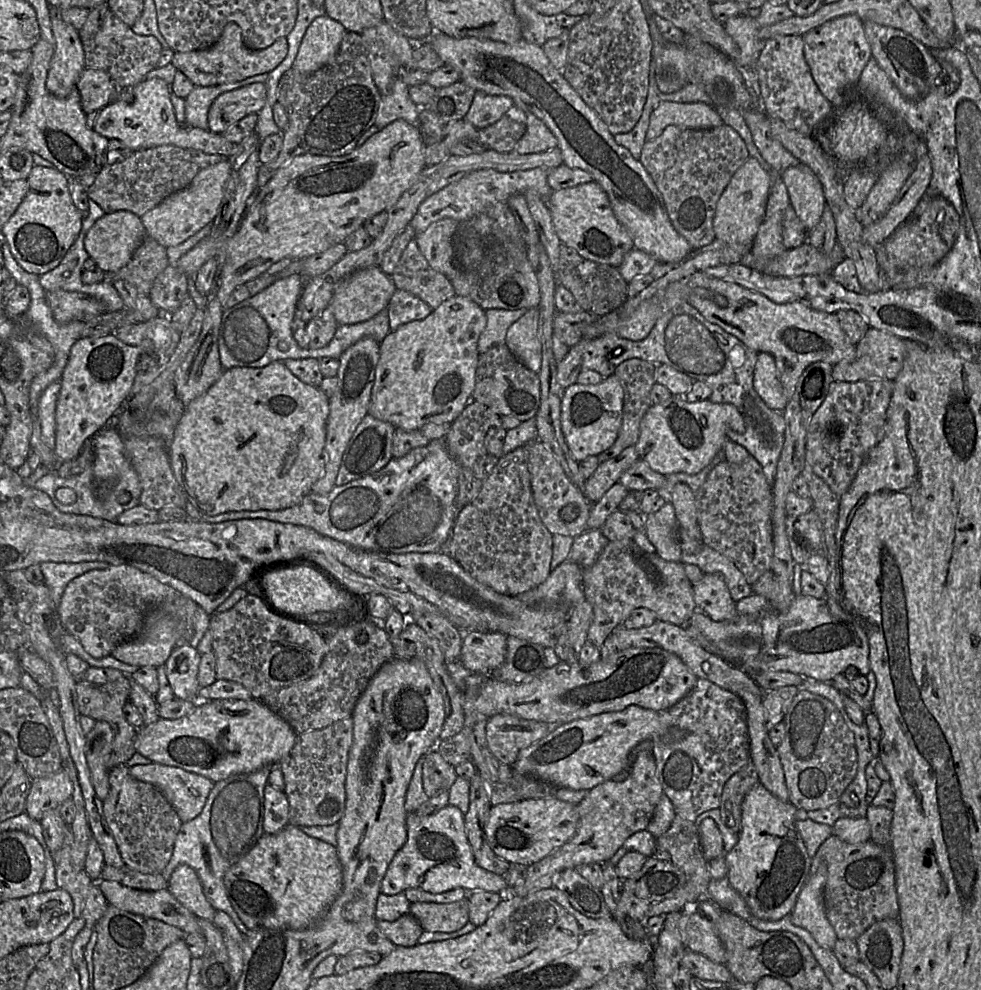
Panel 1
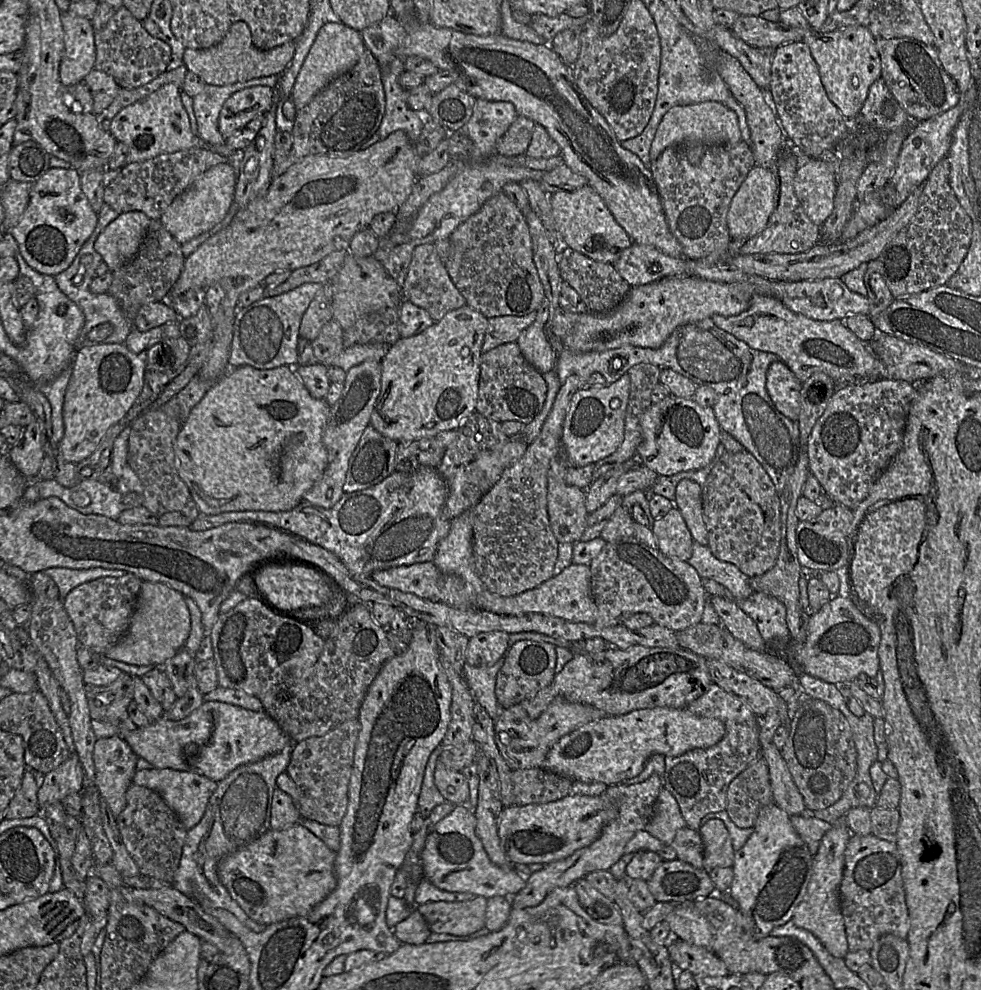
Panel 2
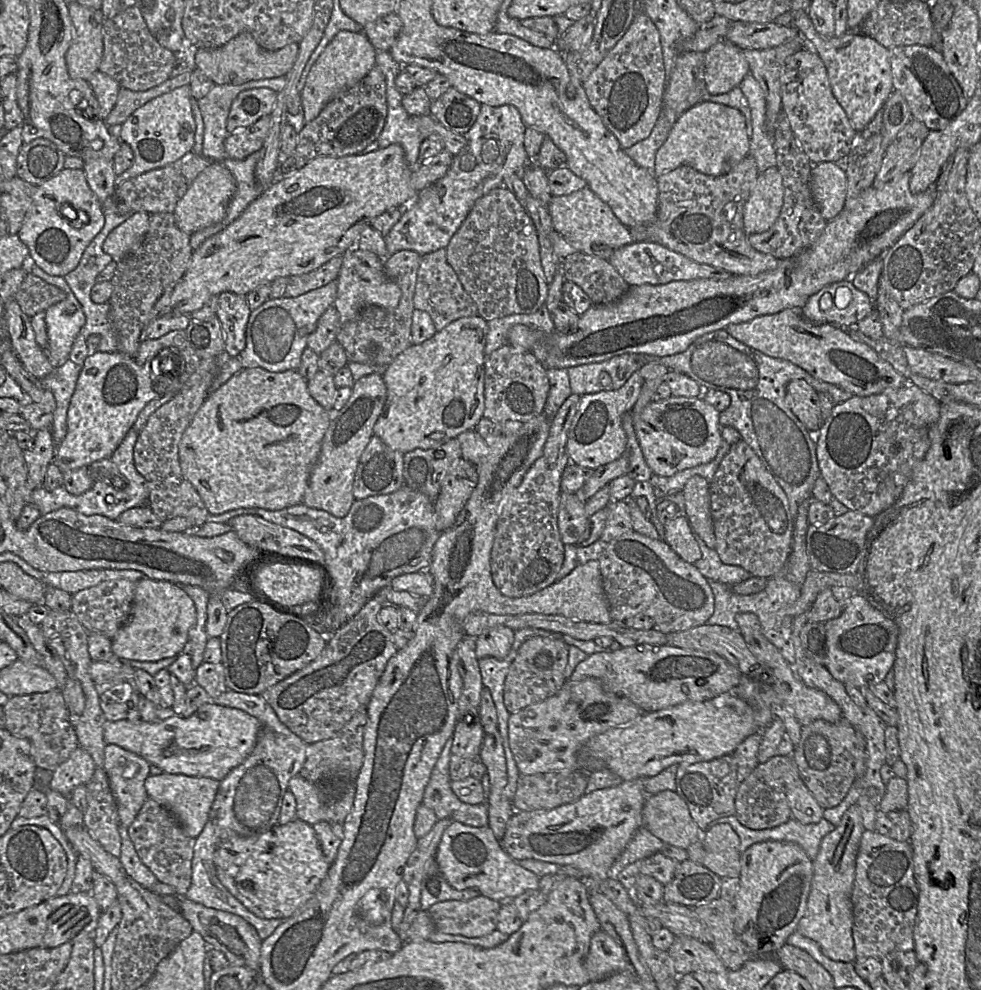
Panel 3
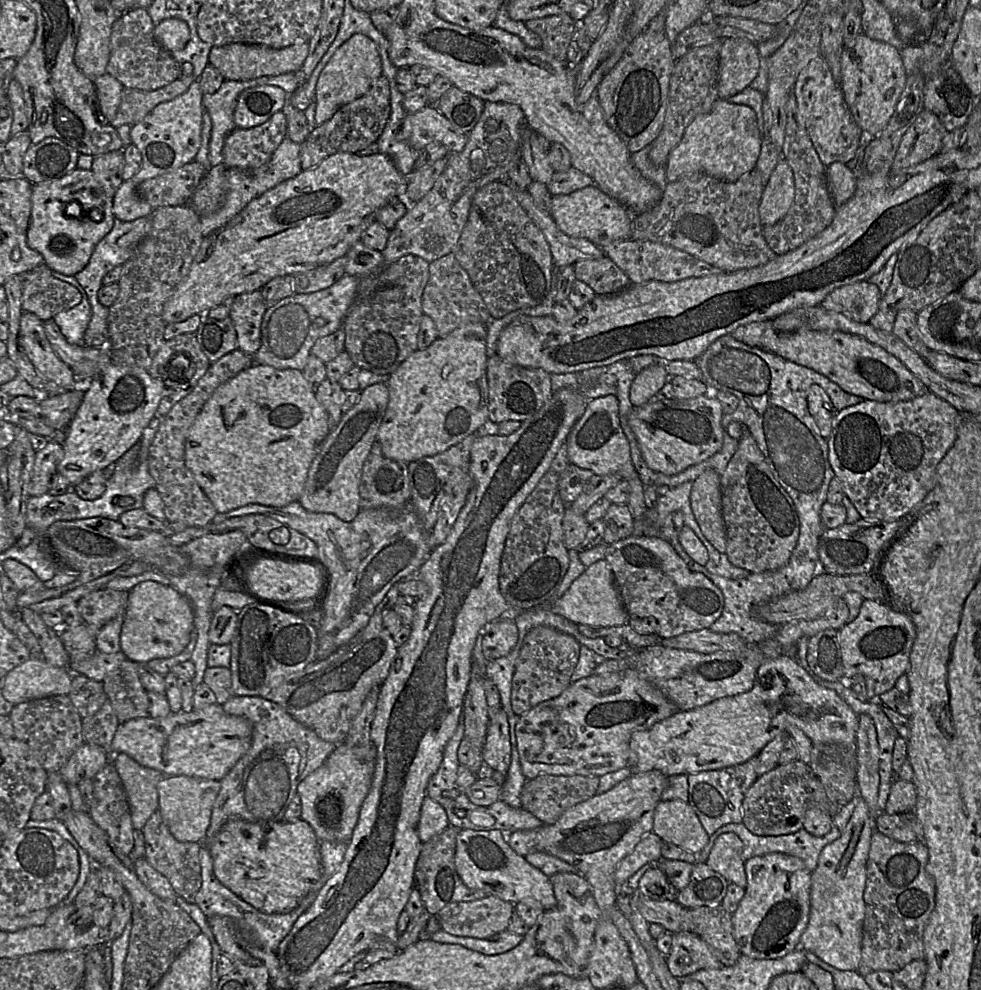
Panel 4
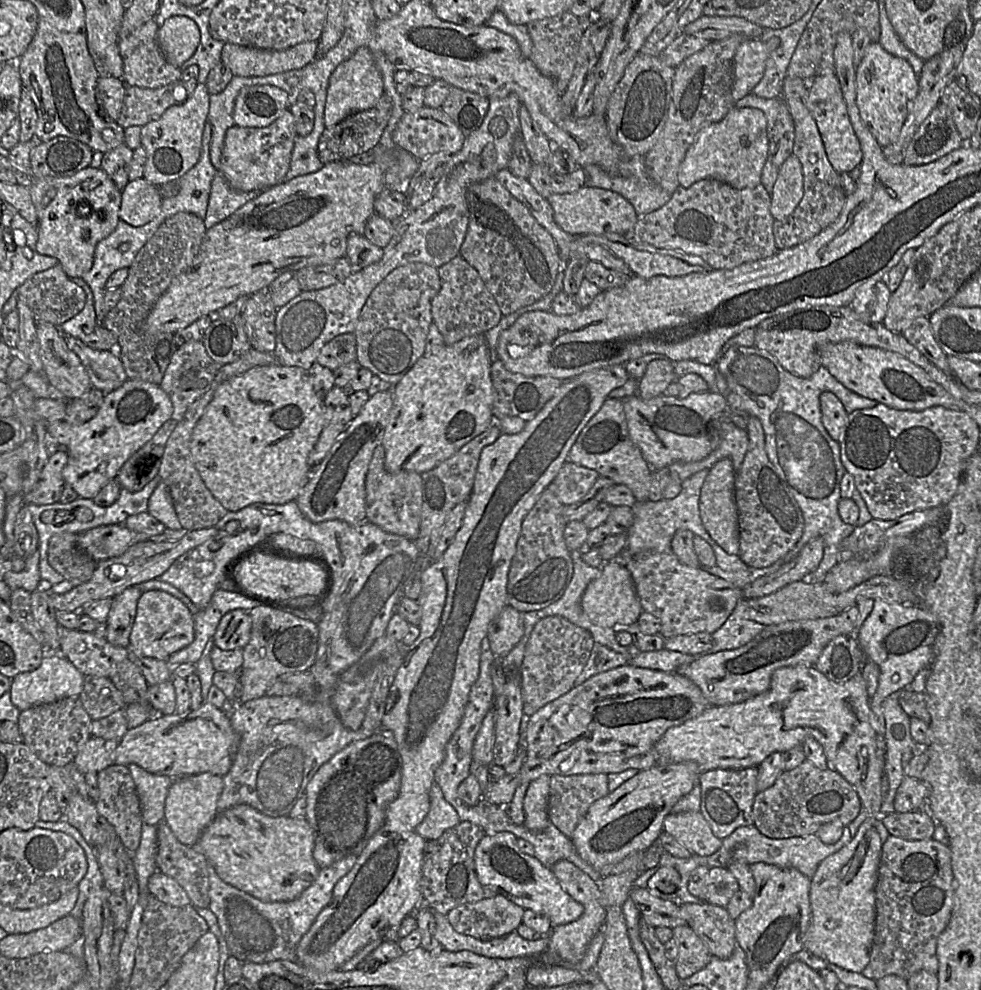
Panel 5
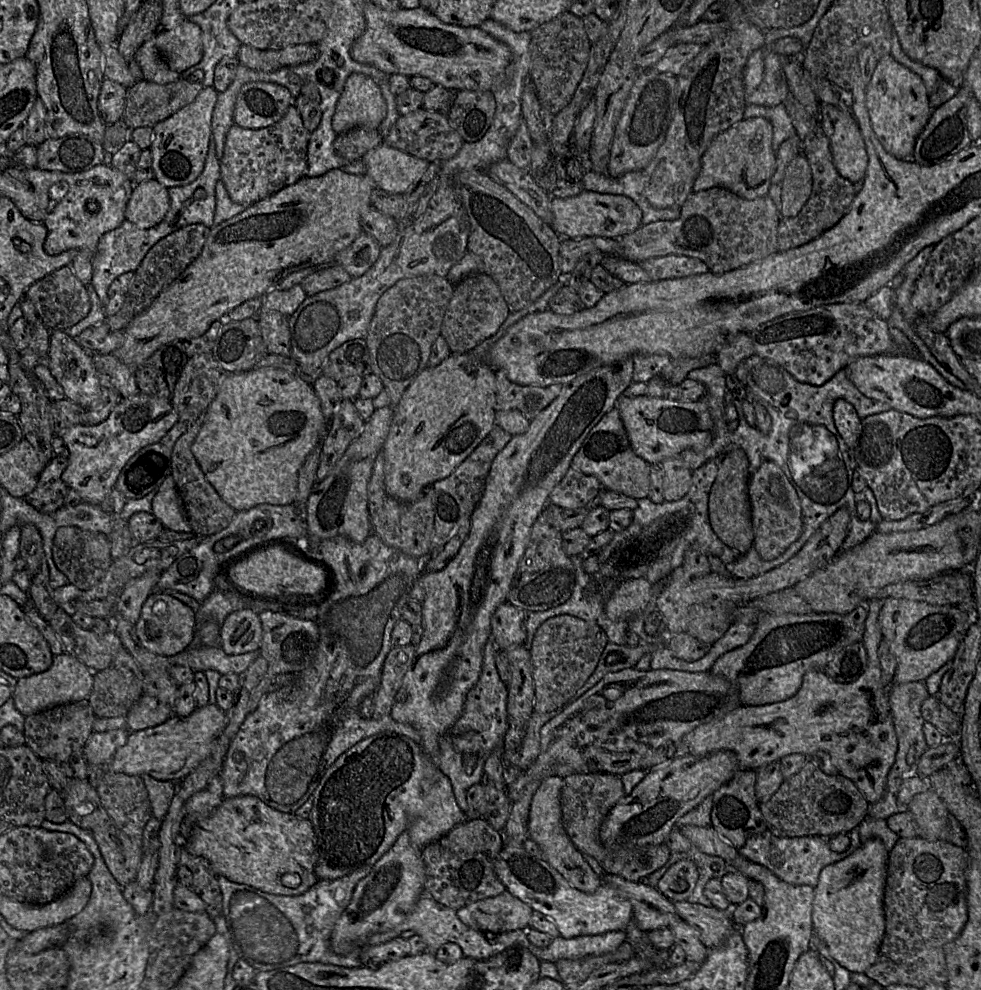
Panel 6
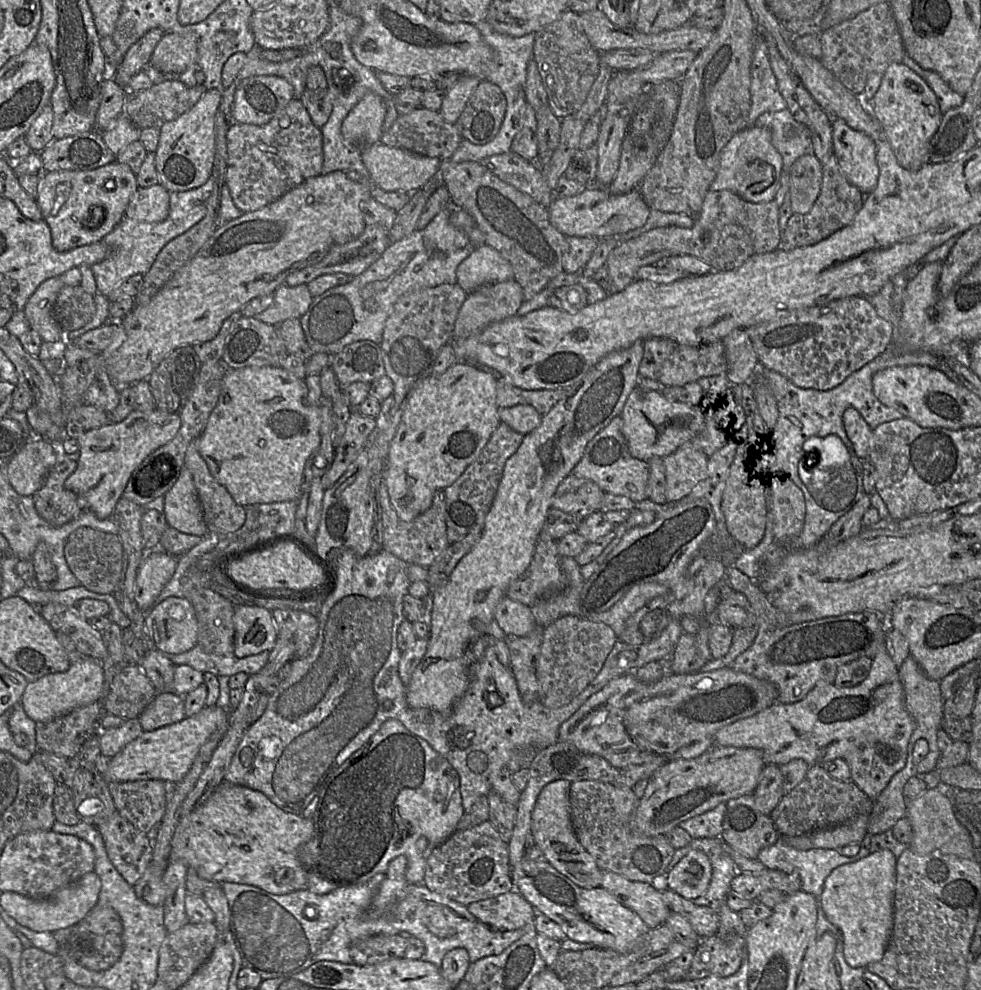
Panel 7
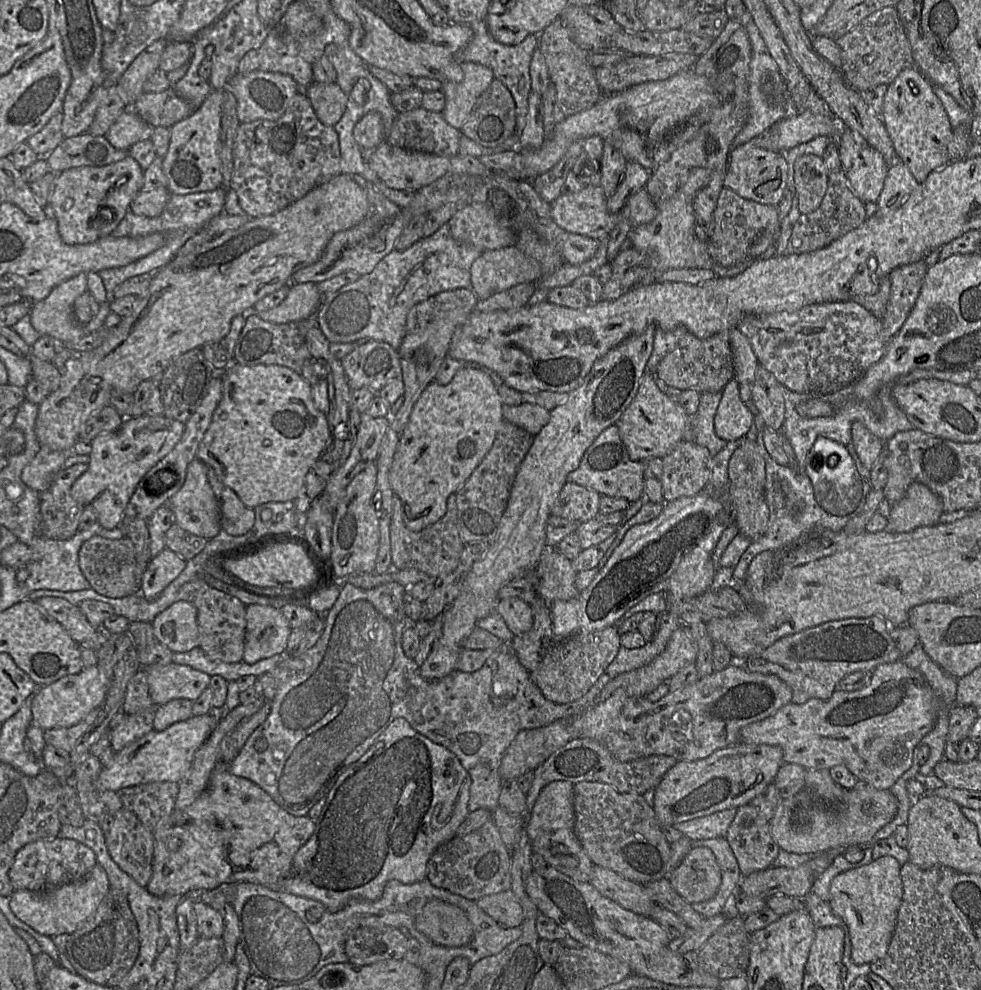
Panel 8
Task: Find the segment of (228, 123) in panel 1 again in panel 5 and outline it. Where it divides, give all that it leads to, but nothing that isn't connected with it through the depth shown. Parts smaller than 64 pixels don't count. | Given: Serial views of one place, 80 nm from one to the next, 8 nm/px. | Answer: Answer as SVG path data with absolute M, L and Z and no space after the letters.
M272 85L247 86L240 90L234 107L236 126L262 128L272 124L292 103L290 95Z

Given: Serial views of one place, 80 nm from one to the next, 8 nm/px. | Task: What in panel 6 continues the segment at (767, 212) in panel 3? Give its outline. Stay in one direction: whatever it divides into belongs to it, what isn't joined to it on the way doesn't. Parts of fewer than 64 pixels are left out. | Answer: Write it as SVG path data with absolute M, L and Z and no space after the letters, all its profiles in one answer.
M803 154L795 156L788 164L781 184L781 219L796 216L812 192L812 171Z

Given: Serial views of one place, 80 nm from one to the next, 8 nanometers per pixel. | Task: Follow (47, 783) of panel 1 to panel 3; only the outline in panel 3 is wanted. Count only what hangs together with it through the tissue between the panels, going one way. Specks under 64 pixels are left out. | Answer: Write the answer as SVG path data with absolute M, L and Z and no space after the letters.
M78 747L66 761L53 770L49 789L68 796L77 786L86 785L96 768L92 756L85 749Z

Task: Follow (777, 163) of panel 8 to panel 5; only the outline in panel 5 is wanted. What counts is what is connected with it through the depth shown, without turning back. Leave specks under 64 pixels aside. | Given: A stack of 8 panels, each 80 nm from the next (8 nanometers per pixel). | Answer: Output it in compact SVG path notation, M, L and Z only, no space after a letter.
M734 106L717 123L701 129L689 147L678 171L681 187L690 187L702 179L715 179L734 188L753 188L761 184L762 170L769 156L767 119L756 108Z

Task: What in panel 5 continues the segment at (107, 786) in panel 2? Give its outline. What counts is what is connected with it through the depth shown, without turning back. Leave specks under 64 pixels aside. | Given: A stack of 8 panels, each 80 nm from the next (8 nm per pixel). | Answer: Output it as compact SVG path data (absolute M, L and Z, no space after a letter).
M134 763L127 767L136 786L143 823L157 825L164 819L165 800L175 779L153 774Z

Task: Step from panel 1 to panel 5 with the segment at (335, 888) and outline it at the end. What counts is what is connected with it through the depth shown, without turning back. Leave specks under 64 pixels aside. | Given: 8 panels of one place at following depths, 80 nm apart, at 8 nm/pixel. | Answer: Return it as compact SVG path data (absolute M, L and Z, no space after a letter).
M240 804L219 811L195 846L226 883L263 902L290 902L318 877L313 851L316 833L305 819L269 817Z

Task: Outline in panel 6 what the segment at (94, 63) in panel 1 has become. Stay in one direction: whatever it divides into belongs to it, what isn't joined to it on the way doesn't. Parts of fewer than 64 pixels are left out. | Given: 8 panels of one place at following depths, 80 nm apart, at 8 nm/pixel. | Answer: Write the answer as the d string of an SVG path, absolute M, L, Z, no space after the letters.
M155 35L138 48L133 60L139 65L145 81L162 85L181 78L181 74L170 69L161 56L155 45Z

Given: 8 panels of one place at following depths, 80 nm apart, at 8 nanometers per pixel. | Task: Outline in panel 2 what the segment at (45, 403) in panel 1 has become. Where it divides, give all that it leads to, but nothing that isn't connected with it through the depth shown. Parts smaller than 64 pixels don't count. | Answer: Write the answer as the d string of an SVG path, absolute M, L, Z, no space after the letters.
M72 364L65 368L52 381L43 384L42 386L38 386L43 394L47 397L51 405L52 435L49 443L55 448L64 435L63 403L71 375Z

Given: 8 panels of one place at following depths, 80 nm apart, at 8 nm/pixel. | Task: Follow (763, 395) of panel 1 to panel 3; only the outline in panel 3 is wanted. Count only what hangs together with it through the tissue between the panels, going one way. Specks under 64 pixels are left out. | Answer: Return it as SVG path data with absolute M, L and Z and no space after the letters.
M803 379L789 382L786 390L792 412L810 432L818 433L824 421L818 392Z

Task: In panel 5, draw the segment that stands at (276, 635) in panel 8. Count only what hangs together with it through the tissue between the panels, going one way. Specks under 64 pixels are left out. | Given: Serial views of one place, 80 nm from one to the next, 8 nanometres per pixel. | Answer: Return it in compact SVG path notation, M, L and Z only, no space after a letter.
M235 609L220 620L214 636L214 644L222 650L243 649L251 634L251 617L246 610Z

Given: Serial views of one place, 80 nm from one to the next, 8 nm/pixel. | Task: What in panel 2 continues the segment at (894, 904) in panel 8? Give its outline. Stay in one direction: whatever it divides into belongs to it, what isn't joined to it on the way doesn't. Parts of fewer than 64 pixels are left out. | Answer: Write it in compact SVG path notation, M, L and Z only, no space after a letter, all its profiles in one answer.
M844 820L823 836L817 853L812 857L812 875L806 894L791 918L797 927L810 931L837 958L844 958L850 951L840 908L839 889L844 872L845 850L851 836Z

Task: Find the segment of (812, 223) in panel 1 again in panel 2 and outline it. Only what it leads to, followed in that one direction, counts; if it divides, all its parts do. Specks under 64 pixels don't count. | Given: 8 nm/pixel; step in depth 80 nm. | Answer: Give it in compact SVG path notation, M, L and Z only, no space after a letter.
M804 158L794 179L794 191L809 219L820 226L830 216L837 192L831 166L819 158Z

